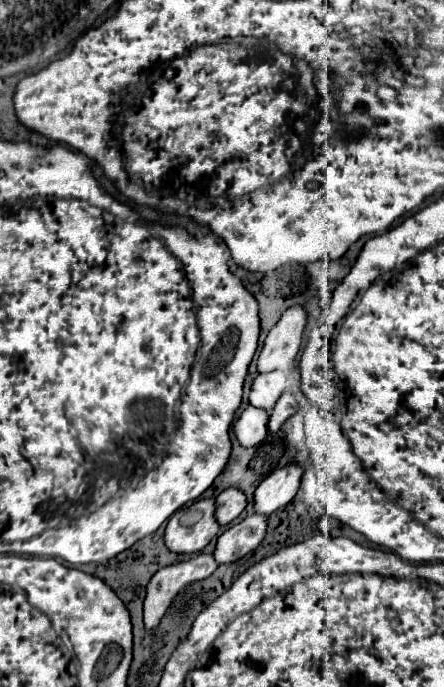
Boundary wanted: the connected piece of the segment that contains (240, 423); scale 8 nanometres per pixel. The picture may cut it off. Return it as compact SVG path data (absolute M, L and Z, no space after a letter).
M247 406L233 424L233 432L243 448L253 448L267 436L267 412Z

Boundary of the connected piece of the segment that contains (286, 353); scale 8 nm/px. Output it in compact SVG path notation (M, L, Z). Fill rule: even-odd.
M293 306L281 316L281 320L265 338L265 346L257 360L259 374L285 370L295 360L301 346L301 332L305 328L305 322L307 316L301 306Z

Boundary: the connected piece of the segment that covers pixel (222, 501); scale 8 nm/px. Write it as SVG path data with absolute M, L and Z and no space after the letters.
M227 488L215 498L215 520L219 526L231 524L247 506L245 494L237 488Z

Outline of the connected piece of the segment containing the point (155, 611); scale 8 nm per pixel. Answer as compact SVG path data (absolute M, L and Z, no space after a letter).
M195 554L185 562L161 568L147 586L145 598L145 628L155 630L167 610L173 606L173 600L193 582L205 580L217 568L217 562L209 554Z

